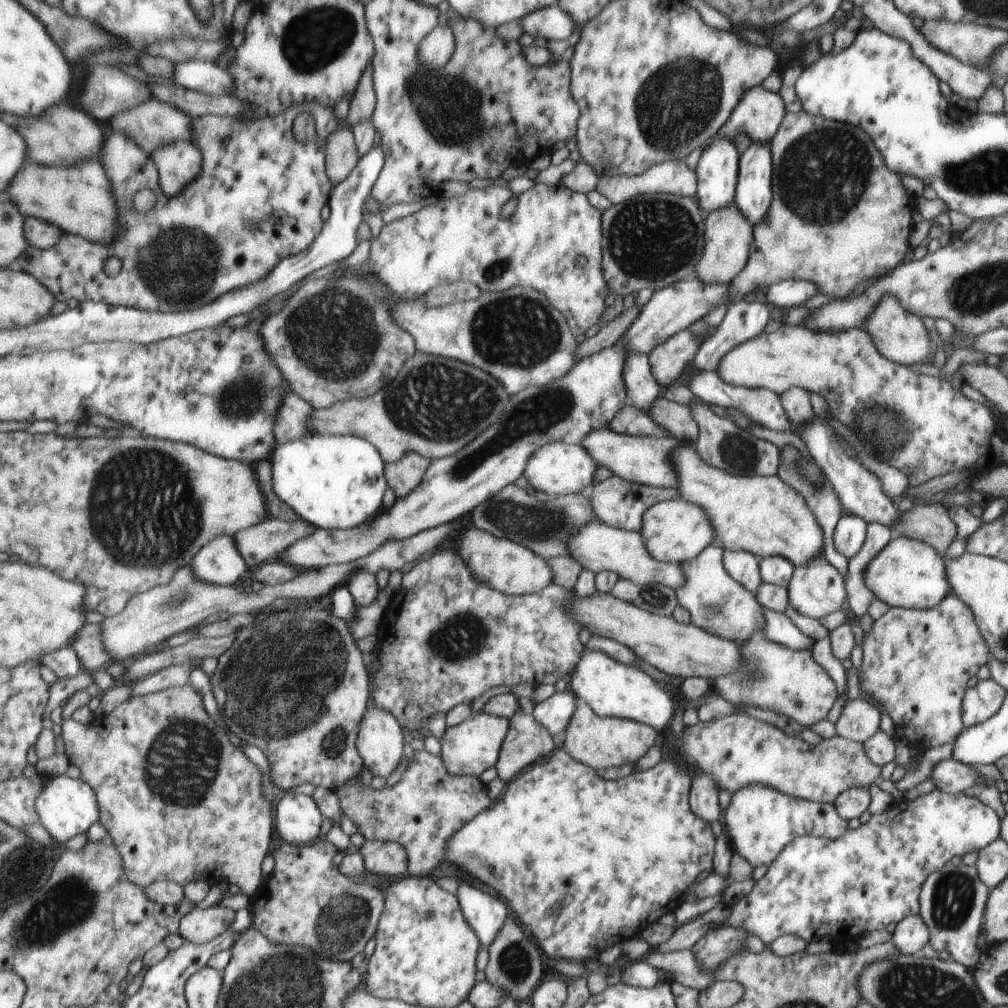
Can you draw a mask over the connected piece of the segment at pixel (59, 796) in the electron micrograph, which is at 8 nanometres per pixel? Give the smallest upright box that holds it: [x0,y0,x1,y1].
[38,775,102,843]

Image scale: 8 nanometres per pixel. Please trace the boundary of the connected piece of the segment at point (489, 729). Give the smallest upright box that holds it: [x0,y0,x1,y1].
[440,713,511,778]

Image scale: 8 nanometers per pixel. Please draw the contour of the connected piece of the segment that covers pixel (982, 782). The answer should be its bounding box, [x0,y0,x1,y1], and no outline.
[929,758,988,794]

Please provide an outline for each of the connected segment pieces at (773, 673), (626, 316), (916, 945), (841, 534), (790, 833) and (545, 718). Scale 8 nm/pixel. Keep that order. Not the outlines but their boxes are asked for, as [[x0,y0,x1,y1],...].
[[711,629,838,728],[576,305,641,362],[893,914,929,955],[830,515,868,559],[724,784,849,869],[534,690,577,739]]

